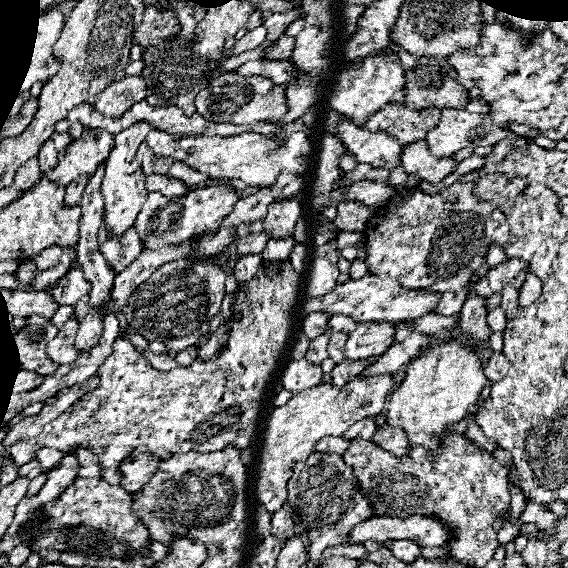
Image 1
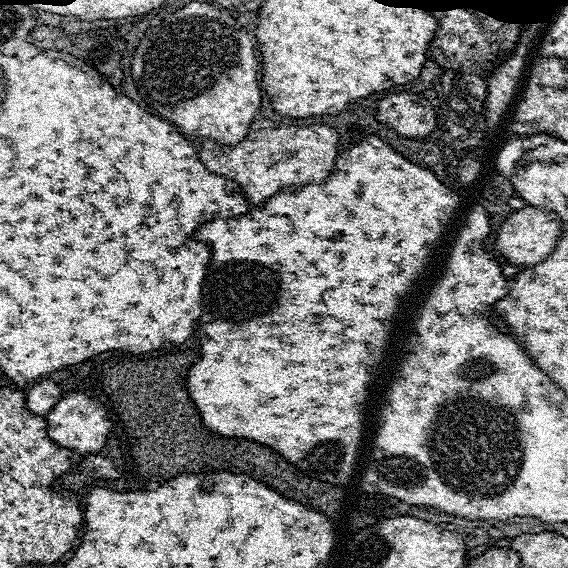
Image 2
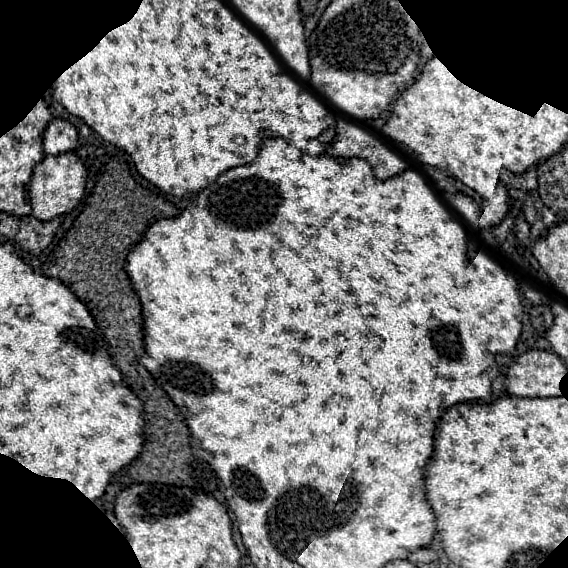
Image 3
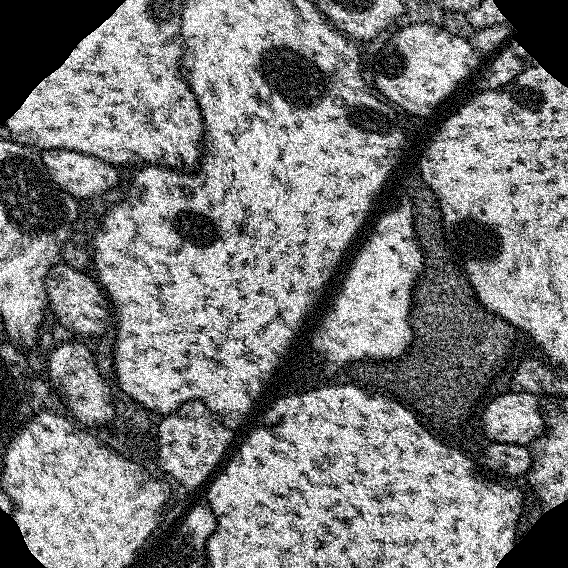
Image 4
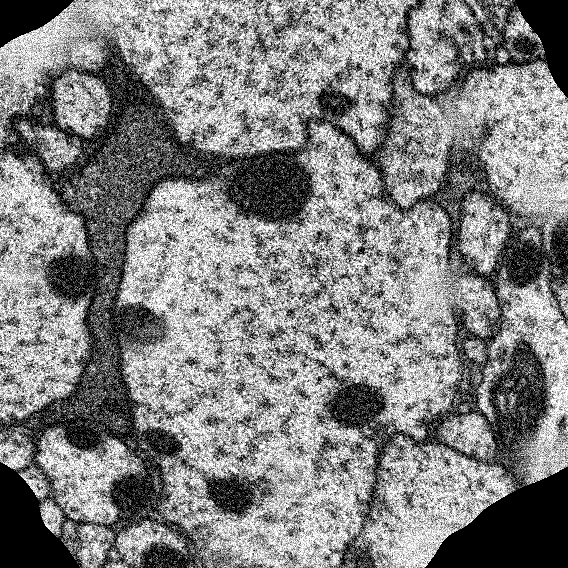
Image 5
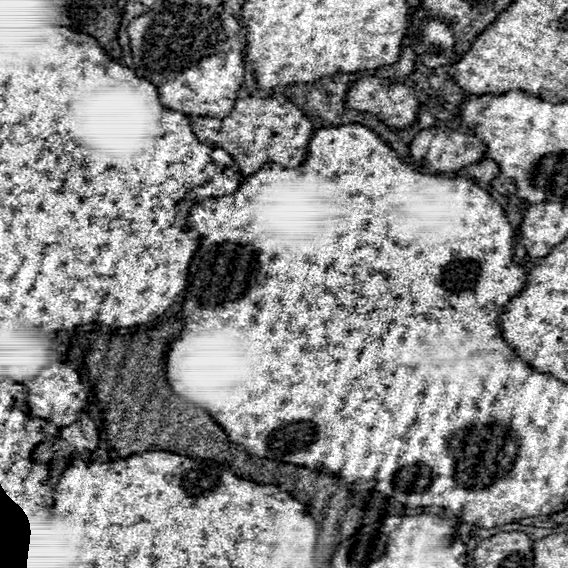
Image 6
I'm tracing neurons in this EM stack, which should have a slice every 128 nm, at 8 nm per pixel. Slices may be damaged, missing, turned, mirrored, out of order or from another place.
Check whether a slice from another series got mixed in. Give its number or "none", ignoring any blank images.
1

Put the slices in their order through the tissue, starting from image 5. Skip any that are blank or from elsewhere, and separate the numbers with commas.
5, 4, 6, 3, 2

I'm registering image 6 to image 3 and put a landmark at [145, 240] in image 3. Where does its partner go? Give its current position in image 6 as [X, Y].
[171, 363]

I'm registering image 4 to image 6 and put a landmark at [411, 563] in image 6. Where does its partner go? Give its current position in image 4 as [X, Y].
[433, 77]

